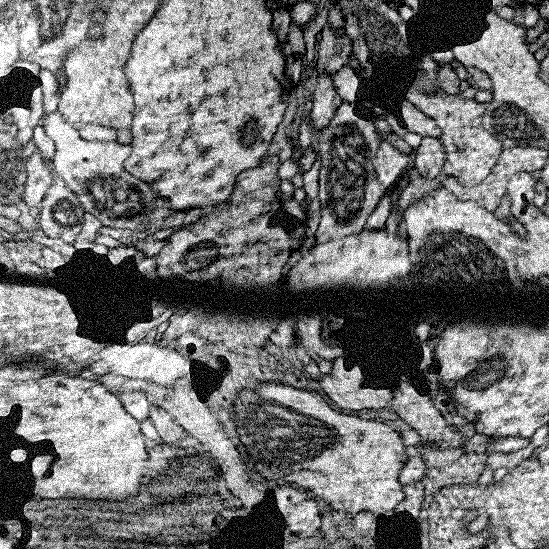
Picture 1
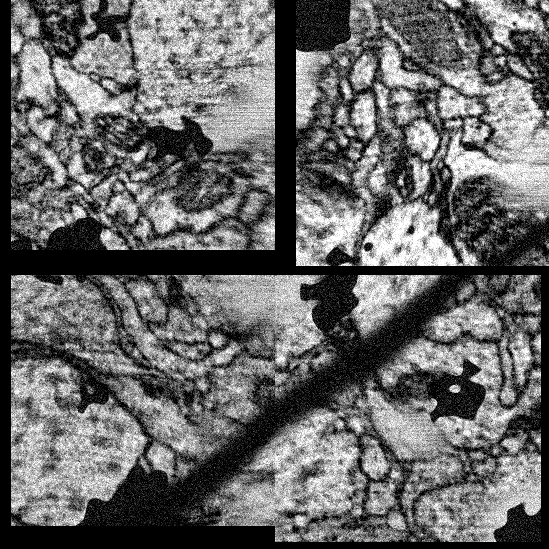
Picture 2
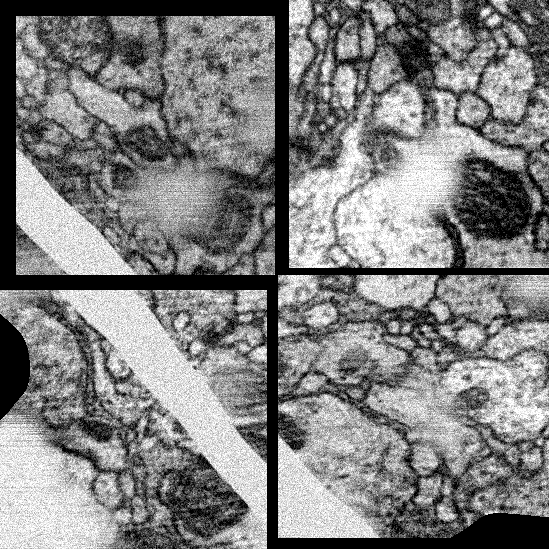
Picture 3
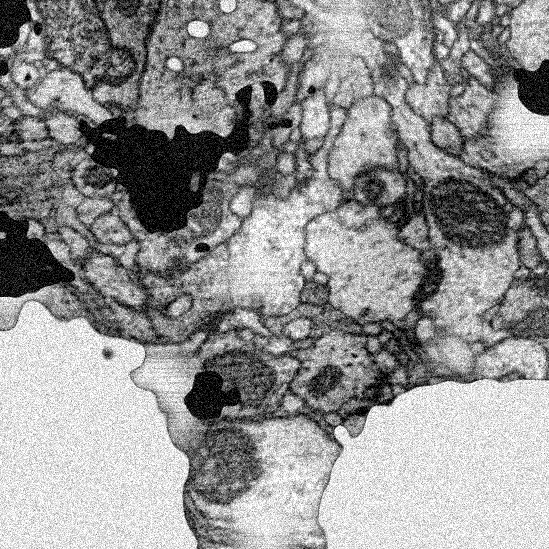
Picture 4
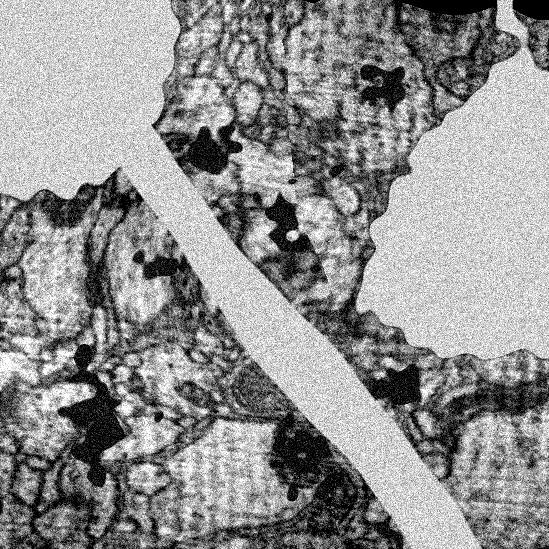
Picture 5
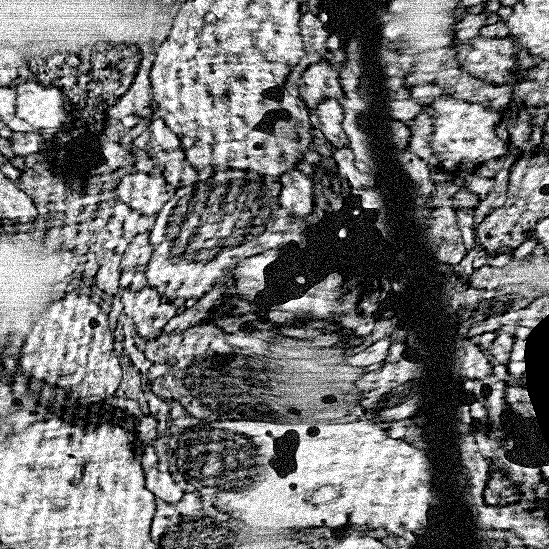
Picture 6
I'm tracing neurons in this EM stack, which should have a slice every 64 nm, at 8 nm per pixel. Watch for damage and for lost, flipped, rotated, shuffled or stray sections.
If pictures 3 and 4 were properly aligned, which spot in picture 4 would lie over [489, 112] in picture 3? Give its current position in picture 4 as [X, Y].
[462, 137]

